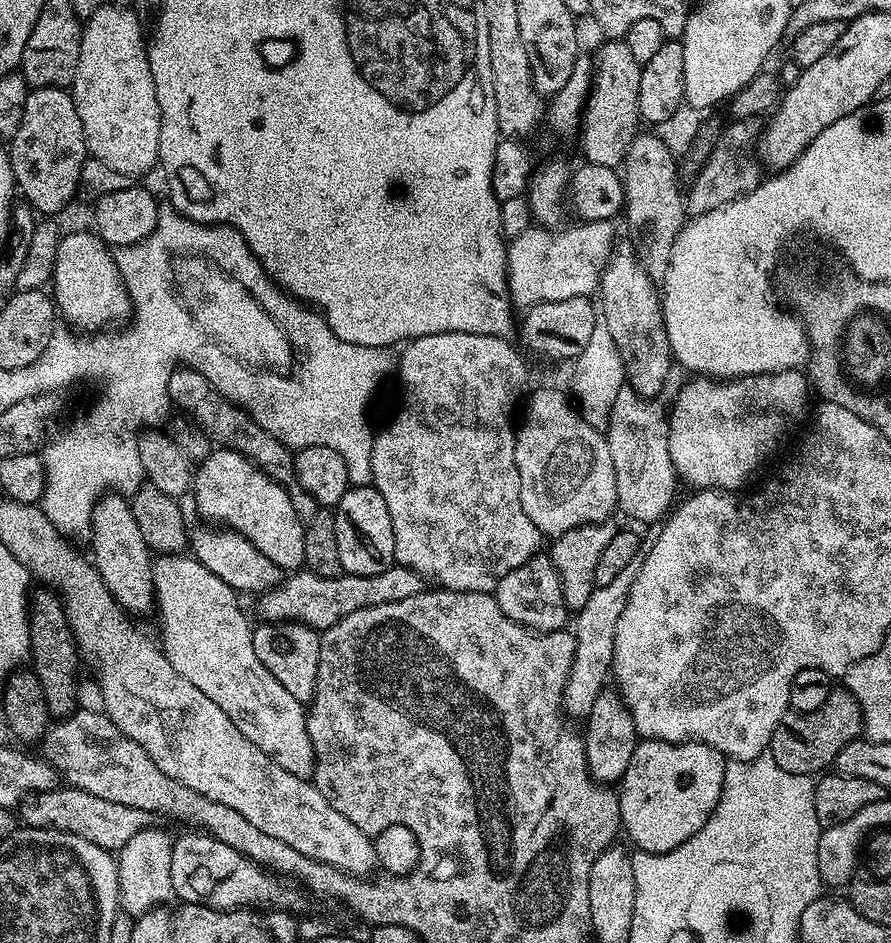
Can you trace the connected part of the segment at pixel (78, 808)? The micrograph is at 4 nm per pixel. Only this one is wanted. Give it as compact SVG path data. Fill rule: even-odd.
M71 786L31 793L20 801L18 816L29 828L53 828L66 834L78 834L78 838L86 838L86 842L94 842L94 846L113 854L119 853L134 834L150 824L149 813L134 806L121 806L119 802L106 802L106 798L94 798L94 794Z

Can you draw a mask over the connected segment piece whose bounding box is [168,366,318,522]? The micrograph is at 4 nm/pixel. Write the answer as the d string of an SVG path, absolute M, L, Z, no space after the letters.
M176 367L174 374L170 374L168 393L172 396L173 405L183 415L191 418L209 436L213 445L242 454L250 462L257 464L271 480L287 486L290 502L293 503L294 512L298 514L300 520L307 522L310 518L314 518L318 507L316 499L301 484L293 482L296 478L293 449L278 442L278 438L266 434L266 430L262 430L258 422L254 422L250 413L227 400L222 394L218 394L214 382L210 382L206 374L193 368Z

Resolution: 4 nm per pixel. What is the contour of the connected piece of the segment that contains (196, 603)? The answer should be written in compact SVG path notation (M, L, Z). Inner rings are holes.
M181 554L178 556L157 555L152 562L152 581L154 582L154 604L160 608L160 636L162 647L166 658L170 658L170 666L190 682L190 686L198 686L206 698L210 698L216 705L224 711L282 770L290 770L303 780L309 779L316 771L316 754L314 746L308 733L308 718L305 705L298 702L298 698L292 697L278 678L266 670L266 666L258 659L258 654L254 654L254 642L252 641L253 625L248 624L244 617L244 612L240 609L241 597L218 574L210 574L202 562L198 562L191 554Z

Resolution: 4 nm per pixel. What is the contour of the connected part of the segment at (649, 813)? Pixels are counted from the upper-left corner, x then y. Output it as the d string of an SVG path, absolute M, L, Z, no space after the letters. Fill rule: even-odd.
M641 739L630 758L630 766L626 766L626 774L618 781L620 823L626 836L628 832L629 838L636 843L635 847L642 852L669 852L698 834L720 800L725 763L725 757L709 744L671 744L665 740Z

